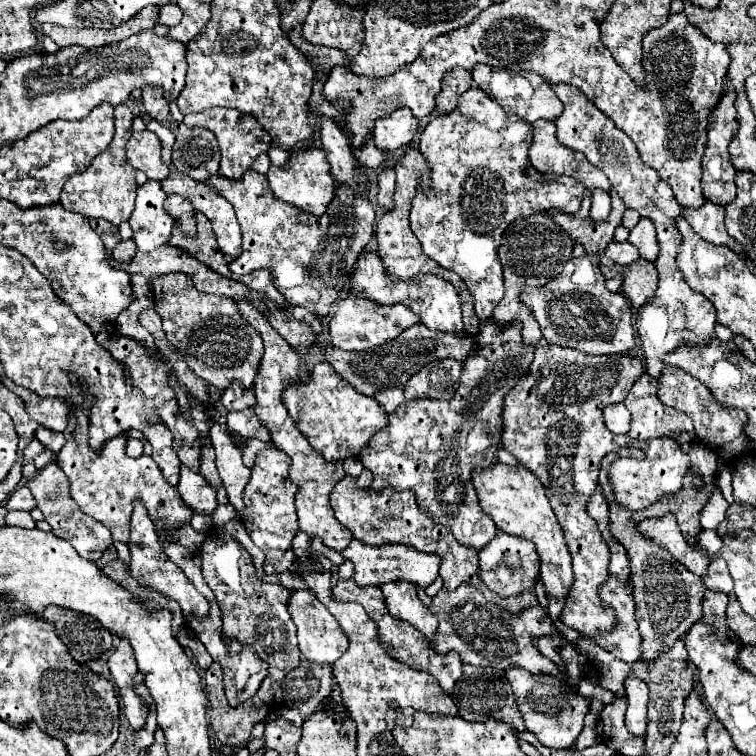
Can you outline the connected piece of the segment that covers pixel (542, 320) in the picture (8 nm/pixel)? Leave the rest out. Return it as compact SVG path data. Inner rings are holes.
M591 255L575 257L575 259L567 261L567 265L563 267L563 273L559 273L559 277L555 277L543 289L525 289L521 301L529 309L533 309L533 315L539 321L543 337L547 339L547 343L573 347L573 349L579 349L579 351L589 353L589 355L615 355L615 353L625 355L635 347L635 329L631 323L633 321L631 305L621 293L611 293L605 287L605 277L601 273L599 259L595 263Z

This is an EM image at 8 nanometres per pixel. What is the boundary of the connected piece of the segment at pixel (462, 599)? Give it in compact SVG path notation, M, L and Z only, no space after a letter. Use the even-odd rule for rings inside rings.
M461 585L455 593L447 593L447 589L441 589L433 597L429 609L439 621L439 633L435 635L433 645L437 653L447 655L449 651L455 651L459 653L463 663L477 667L493 667L499 671L523 667L529 673L561 677L559 667L545 655L541 655L541 651L533 645L533 639L557 633L557 627L551 623L547 609L543 609L541 605L527 607L521 613L511 613L507 609L489 603L483 597L483 593L479 593L475 587Z

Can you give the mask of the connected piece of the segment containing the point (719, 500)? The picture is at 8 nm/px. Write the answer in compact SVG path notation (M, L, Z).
M715 485L715 490L707 501L700 514L700 524L702 529L716 529L726 517L726 511L730 504L724 499L719 487Z

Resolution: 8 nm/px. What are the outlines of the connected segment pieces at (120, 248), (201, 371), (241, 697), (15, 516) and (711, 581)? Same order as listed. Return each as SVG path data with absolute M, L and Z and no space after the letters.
M121 241L115 249L113 249L113 257L119 257L119 261L131 261L135 255L135 243L133 241Z
M165 273L151 277L151 287L153 305L163 319L167 339L183 353L195 375L203 377L221 391L235 379L245 387L253 385L259 361L263 357L263 341L259 333L247 325L233 299L197 291L187 273Z
M205 589L205 595L211 599L211 613L199 621L197 617L190 617L188 625L193 630L193 627L197 630L197 637L199 641L207 647L207 651L211 653L213 661L221 665L223 669L223 683L225 683L225 695L227 695L227 703L231 707L239 707L243 701L247 701L249 697L253 697L257 693L257 689L261 687L263 679L267 677L267 663L261 661L255 653L255 649L251 649L249 645L241 645L239 641L231 639L227 641L227 637L223 637L223 631L221 631L221 611L219 611L219 605L217 601L213 599L213 593L209 589Z
M9 511L5 521L7 521L9 527L25 527L25 529L33 529L35 527L35 521L31 519L29 513L11 513Z
M719 553L711 557L711 563L709 563L709 569L707 569L705 577L703 577L703 583L709 589L733 591L733 579L729 575L729 569L725 565L725 559Z

